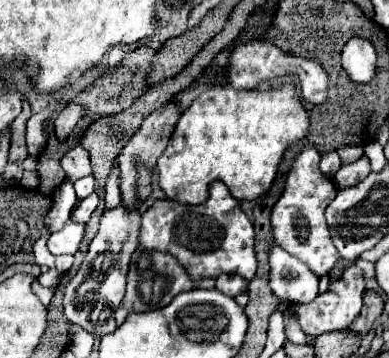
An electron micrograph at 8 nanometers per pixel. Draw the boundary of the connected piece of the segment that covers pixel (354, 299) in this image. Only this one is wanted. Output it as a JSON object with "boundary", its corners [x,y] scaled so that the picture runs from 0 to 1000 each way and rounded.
{"boundary":[[[902,740],[882,757],[877,779],[866,779],[861,791],[846,796],[835,824],[810,830],[799,846],[774,846],[774,852],[748,852],[748,869],[769,885],[774,919],[784,936],[815,941],[820,930],[841,930],[841,925],[861,925],[861,919],[892,919],[907,891],[923,880],[928,852],[933,852],[933,818],[938,818],[938,774],[933,757],[918,740]]]}

